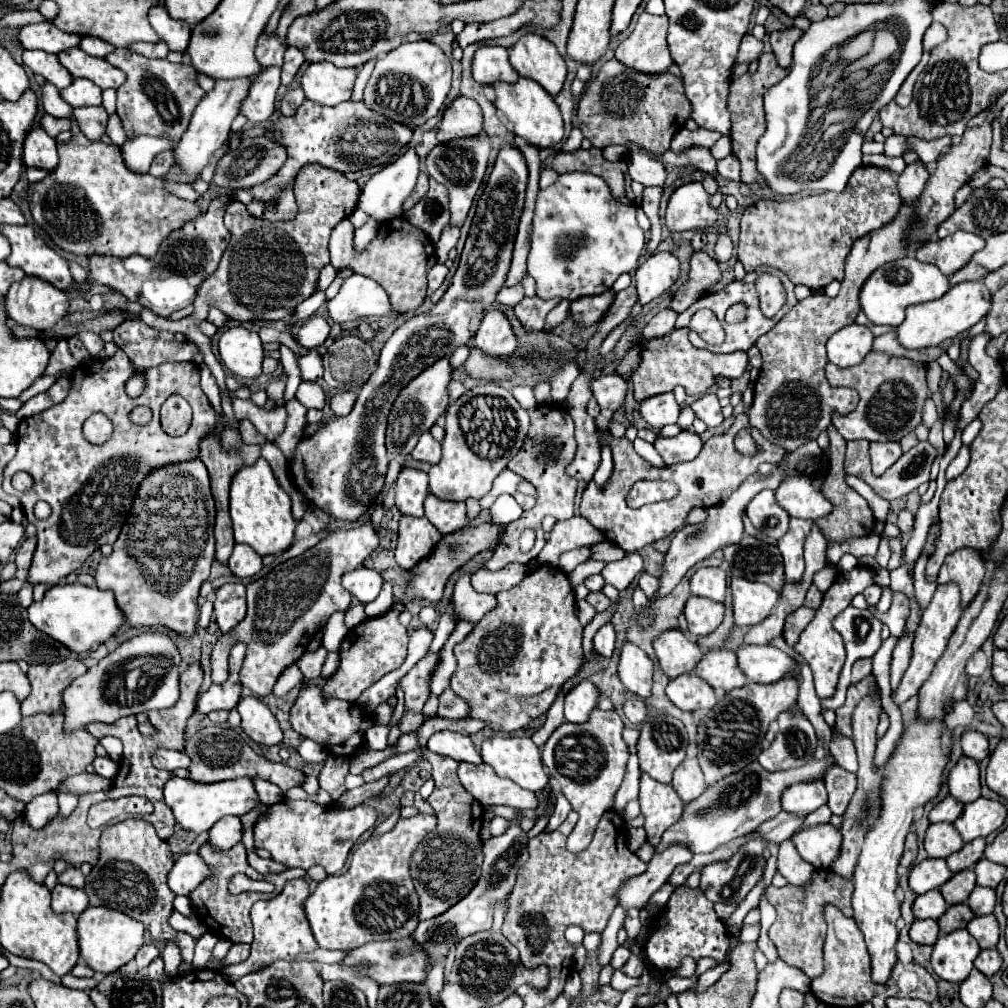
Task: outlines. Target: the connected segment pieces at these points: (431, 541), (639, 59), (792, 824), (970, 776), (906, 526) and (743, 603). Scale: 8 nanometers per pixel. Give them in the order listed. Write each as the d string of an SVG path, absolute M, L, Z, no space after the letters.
M400 517L398 527L398 547L396 547L396 563L412 571L442 539L440 531L434 529L426 517Z
M642 13L636 29L616 49L616 59L626 67L642 73L662 73L672 65L672 57L666 45L668 17Z
M786 811L778 813L774 819L764 821L760 827L756 827L756 835L760 835L764 839L764 843L782 843L782 839L788 839L800 825L804 819L790 815Z
M962 757L948 775L950 795L962 803L970 803L980 797L980 771L978 763L970 757Z
M902 509L898 513L898 529L900 529L900 533L910 533L912 525L914 525L914 515L910 511Z
M732 579L734 597L734 621L738 627L752 627L766 619L776 607L780 593L766 583L754 583L746 579Z

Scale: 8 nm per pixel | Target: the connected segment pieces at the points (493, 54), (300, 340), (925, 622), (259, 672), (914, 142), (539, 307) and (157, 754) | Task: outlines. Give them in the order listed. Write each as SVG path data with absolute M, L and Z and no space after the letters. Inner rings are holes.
M480 47L472 61L472 75L482 85L494 85L498 81L514 83L518 81L518 73L514 67L510 67L508 61L508 49L504 47Z
M310 317L300 329L294 331L296 343L306 349L316 349L318 345L324 345L328 335L330 335L330 325L324 317Z
M946 583L946 585L940 585L930 601L930 605L924 609L924 615L922 615L922 621L918 625L918 631L916 631L916 639L914 639L914 653L912 653L912 659L910 659L910 667L906 669L898 689L892 691L892 699L896 705L902 705L906 703L910 697L914 697L922 683L930 677L938 657L944 653L946 645L948 645L948 639L950 635L954 633L954 627L958 623L962 615L962 609L960 609L960 591L954 583Z
M368 519L366 523L358 525L356 529L330 531L322 541L318 541L318 545L314 545L312 549L308 549L300 557L288 559L286 563L276 565L264 577L252 581L246 587L246 593L248 593L248 613L246 613L246 617L230 633L222 635L218 639L218 643L214 645L214 651L212 651L212 681L214 683L224 683L226 681L226 677L228 677L228 653L230 653L234 643L244 641L248 645L248 653L246 653L244 667L242 667L242 685L248 687L252 693L256 693L260 697L272 693L272 687L274 687L276 679L280 677L280 673L286 667L290 667L292 663L296 663L296 659L306 651L306 645L310 643L310 637L314 635L310 629L322 629L332 613L346 611L350 607L352 595L342 587L342 575L348 573L348 571L358 569L364 563L364 559L372 555L372 551L376 547L378 547L378 533L376 533L376 527L372 525L372 521Z
M944 136L932 141L920 141L916 137L908 137L912 149L918 153L918 157L928 165L928 163L934 163L938 160L941 152L952 144L952 138L950 136Z
M524 297L516 307L514 307L514 315L516 319L522 323L522 327L526 331L542 331L544 325L544 317L548 315L548 311L558 303L558 299L552 301L544 301L540 297Z
M158 749L158 751L154 751L154 755L152 755L152 763L154 763L154 767L158 767L158 769L172 771L172 769L178 769L178 767L186 767L186 765L190 763L190 759L188 759L186 753L180 753L180 751Z

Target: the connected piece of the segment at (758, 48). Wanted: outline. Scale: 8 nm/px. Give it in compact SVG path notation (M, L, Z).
M746 33L744 39L742 39L742 43L740 43L740 51L738 51L736 63L744 63L744 61L750 63L750 61L758 59L760 53L762 53L762 41L758 41L754 35Z

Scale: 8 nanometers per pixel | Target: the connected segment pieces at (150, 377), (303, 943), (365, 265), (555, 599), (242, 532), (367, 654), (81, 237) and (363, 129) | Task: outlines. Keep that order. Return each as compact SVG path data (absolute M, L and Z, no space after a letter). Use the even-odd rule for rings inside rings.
M118 349L108 361L88 359L74 369L72 389L62 403L22 419L18 425L18 453L4 469L4 491L20 499L28 521L38 529L38 545L28 571L30 585L44 583L52 587L72 571L80 569L94 549L104 543L112 545L126 523L140 481L152 469L166 463L196 459L200 439L216 429L218 417L200 389L198 365L164 363L144 369L144 391L138 397L126 395L126 381L132 375L136 375L136 367L122 349ZM174 393L182 395L194 411L190 431L182 437L170 437L160 427L160 405ZM136 405L146 405L152 409L150 423L134 425L130 421L128 415ZM92 413L106 413L114 425L112 437L102 445L86 441L82 433L82 425ZM18 471L26 471L34 479L28 493L16 491L10 483L12 475ZM38 499L52 507L48 519L38 519L34 515L34 505Z
M292 879L286 883L284 891L274 897L272 901L256 901L252 911L250 911L250 919L252 919L252 927L254 927L254 941L252 941L252 953L248 957L248 961L238 963L238 965L230 965L224 969L224 975L234 983L236 979L256 971L262 963L274 963L278 959L286 959L292 961L298 953L302 951L314 951L318 949L318 943L310 931L306 913L302 911L302 903L306 901L306 897L310 895L310 887L306 879Z
M404 217L394 219L390 223L382 223L378 227L378 239L372 239L364 251L354 249L354 225L343 219L332 231L330 237L330 263L336 267L336 273L350 267L352 273L366 275L380 283L394 307L394 313L416 311L426 297L426 275L428 275L428 261L430 265L436 263L434 259L434 245L422 231L418 231L412 223Z
M538 567L516 587L496 595L498 607L486 613L476 629L454 647L458 669L452 677L452 689L470 705L470 717L486 721L492 731L518 731L550 709L562 685L584 665L582 623L576 617L576 597L566 573L554 567Z
M258 459L252 467L242 467L234 475L230 487L230 515L236 543L250 545L260 557L282 553L294 541L296 521L290 511L290 497L278 485L266 459Z
M390 611L382 617L372 617L354 627L346 641L340 647L340 667L338 671L326 681L322 687L322 693L326 699L344 699L344 701L356 701L362 691L366 691L372 683L376 683L386 673L398 669L404 663L406 657L406 645L408 645L408 633L406 627L400 625L398 613Z
M74 125L74 137L68 143L58 143L60 165L54 173L46 175L38 185L30 185L28 201L34 221L52 237L52 241L62 249L74 255L114 255L114 257L130 257L134 253L142 257L152 257L162 239L182 227L186 221L192 221L200 215L200 207L192 201L180 199L164 187L164 179L174 183L191 184L196 176L188 176L174 163L166 177L152 177L150 173L132 173L122 159L122 153L114 145L106 145L102 141L84 139L82 131Z
M306 99L298 107L298 113L294 113L292 117L280 117L276 121L272 135L276 143L280 143L280 147L286 149L286 163L266 183L250 189L252 197L264 203L268 211L274 211L280 193L288 185L294 185L296 175L300 173L302 167L316 163L326 169L348 173L348 171L360 171L372 165L388 165L390 159L398 155L402 147L410 143L412 129L400 123L390 123L390 125L370 123L368 107L362 101L358 103L346 101L336 107L326 107L320 103L310 103L310 99Z

